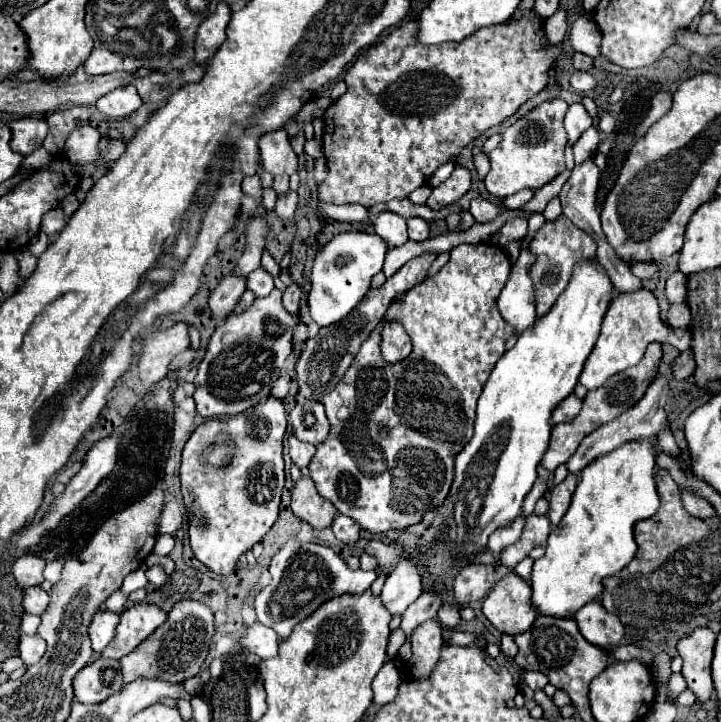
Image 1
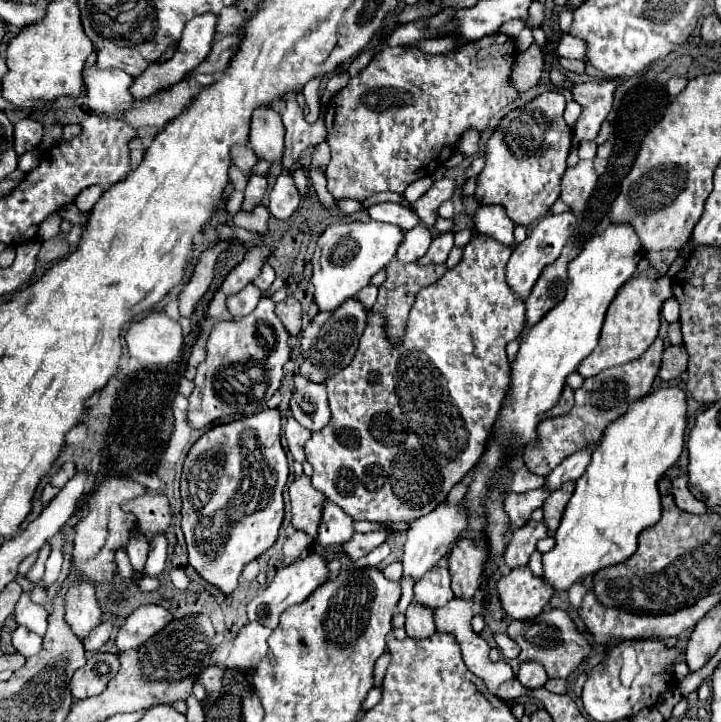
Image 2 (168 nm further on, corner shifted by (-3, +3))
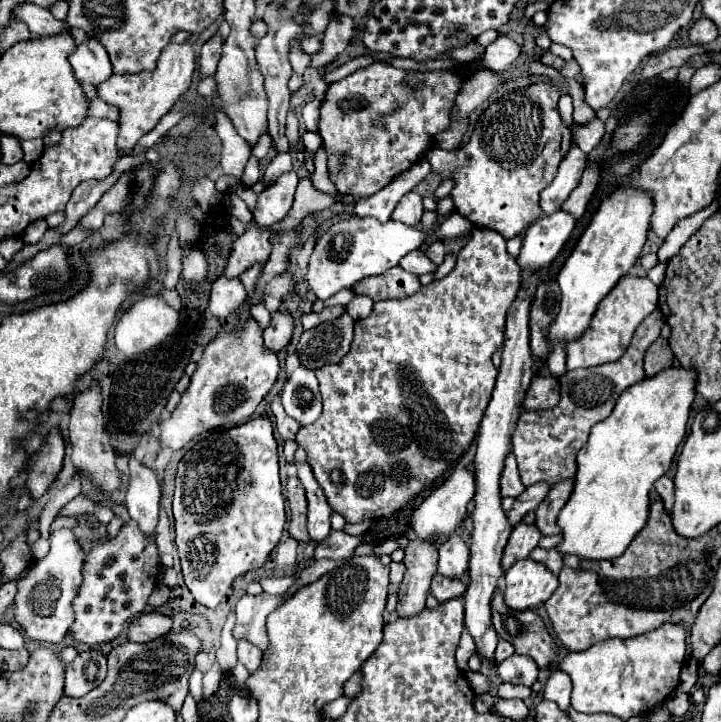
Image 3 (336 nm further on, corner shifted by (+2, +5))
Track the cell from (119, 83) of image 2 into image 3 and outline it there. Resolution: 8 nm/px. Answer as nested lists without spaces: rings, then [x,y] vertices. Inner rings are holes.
[[[88,38],[86,44],[76,44],[76,50],[68,56],[68,60],[80,82],[90,82],[92,86],[96,86],[112,76],[108,54],[96,38]]]

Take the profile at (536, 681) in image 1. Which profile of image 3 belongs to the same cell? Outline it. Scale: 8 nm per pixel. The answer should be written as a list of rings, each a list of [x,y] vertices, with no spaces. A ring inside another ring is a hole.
[[[512,654],[504,662],[498,662],[496,670],[504,682],[524,684],[524,686],[532,686],[538,680],[540,672],[530,656],[520,656],[520,654]]]

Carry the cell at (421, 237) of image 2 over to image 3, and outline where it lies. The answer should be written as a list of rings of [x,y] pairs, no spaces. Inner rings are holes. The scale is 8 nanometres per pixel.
[[[420,250],[410,252],[408,256],[404,256],[404,260],[400,262],[400,266],[402,266],[404,270],[408,270],[408,272],[416,274],[416,276],[422,276],[422,274],[434,272],[434,270],[438,268],[438,266],[436,266],[436,264],[432,264],[432,262],[424,256],[424,252],[420,252]]]

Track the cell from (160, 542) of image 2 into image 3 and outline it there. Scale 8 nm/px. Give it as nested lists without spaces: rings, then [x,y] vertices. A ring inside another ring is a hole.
[[[134,456],[128,460],[128,486],[126,486],[126,502],[128,514],[144,528],[144,532],[152,534],[158,524],[158,506],[160,506],[160,486],[156,482],[154,470],[146,468]]]

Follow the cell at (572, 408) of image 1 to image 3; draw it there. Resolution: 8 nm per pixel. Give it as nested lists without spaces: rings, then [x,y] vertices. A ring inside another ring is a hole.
[[[534,376],[526,398],[522,402],[524,410],[546,410],[554,408],[560,400],[560,384],[554,376]]]

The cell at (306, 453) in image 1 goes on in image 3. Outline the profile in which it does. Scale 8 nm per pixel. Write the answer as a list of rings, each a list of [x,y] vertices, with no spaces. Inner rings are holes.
[[[278,396],[272,398],[270,408],[272,408],[272,414],[274,414],[274,418],[276,418],[276,428],[278,428],[280,436],[282,436],[284,440],[294,440],[294,438],[296,438],[296,432],[298,432],[298,428],[300,428],[300,424],[284,412],[284,408],[282,408]]]

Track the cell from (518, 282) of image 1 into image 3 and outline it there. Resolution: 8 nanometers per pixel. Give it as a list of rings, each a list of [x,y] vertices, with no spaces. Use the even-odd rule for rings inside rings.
[[[556,212],[552,216],[544,216],[528,228],[524,240],[522,240],[522,250],[518,256],[518,264],[522,272],[532,272],[536,268],[546,268],[564,242],[570,238],[570,232],[574,230],[574,218],[568,212]]]

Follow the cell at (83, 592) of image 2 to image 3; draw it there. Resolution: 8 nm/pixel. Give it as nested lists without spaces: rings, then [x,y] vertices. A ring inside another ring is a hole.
[[[66,528],[52,532],[48,542],[50,552],[18,576],[18,594],[12,608],[14,620],[30,640],[58,644],[62,642],[62,636],[66,636],[68,624],[72,624],[72,596],[76,596],[76,588],[80,586],[80,564],[84,560],[84,550],[74,532]]]

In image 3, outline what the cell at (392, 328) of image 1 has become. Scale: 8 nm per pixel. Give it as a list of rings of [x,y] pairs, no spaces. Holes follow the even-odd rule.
[[[400,266],[392,268],[392,272],[384,272],[384,276],[372,276],[358,282],[354,288],[354,294],[370,296],[374,302],[378,300],[390,300],[390,298],[408,298],[410,294],[420,290],[418,276],[412,276],[410,272],[404,272]]]

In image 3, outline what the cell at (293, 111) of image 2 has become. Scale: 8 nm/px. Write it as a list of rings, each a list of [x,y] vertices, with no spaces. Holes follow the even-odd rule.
[[[306,68],[303,74],[304,84],[302,90],[298,90],[294,96],[292,96],[292,102],[290,106],[292,108],[298,108],[304,104],[304,98],[308,98],[310,94],[314,93],[314,97],[320,102],[324,99],[328,84],[323,81],[320,72],[316,68]]]

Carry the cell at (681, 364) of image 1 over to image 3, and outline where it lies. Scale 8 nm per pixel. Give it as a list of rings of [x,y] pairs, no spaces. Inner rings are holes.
[[[666,338],[654,340],[654,344],[644,354],[644,372],[646,376],[656,376],[658,372],[672,366],[672,350],[668,346]]]

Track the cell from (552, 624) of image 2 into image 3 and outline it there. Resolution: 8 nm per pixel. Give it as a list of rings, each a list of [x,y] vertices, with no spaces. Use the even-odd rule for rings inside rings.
[[[496,588],[492,596],[492,626],[500,638],[516,648],[516,654],[530,656],[538,668],[550,666],[558,654],[558,646],[548,634],[542,618],[534,610],[518,612],[508,608],[500,588]]]

